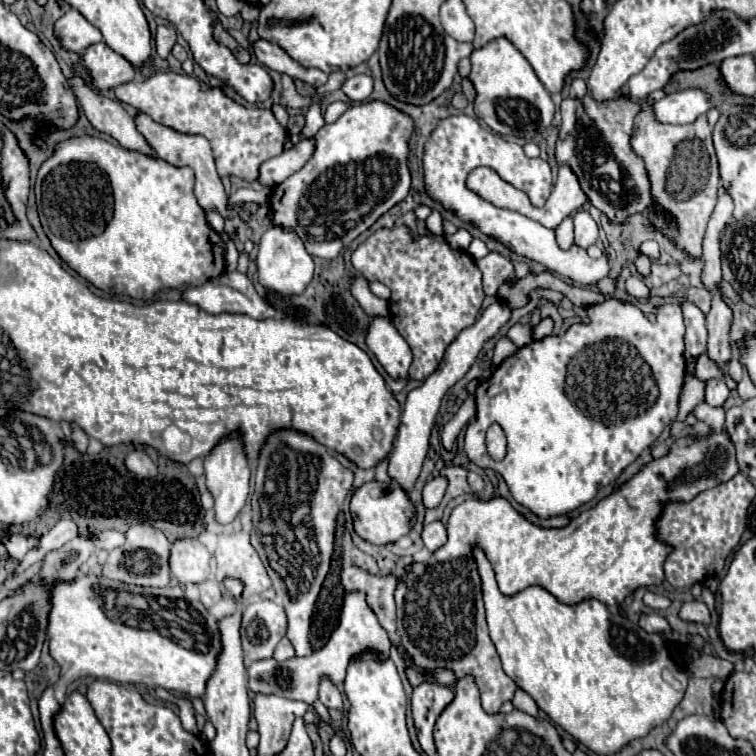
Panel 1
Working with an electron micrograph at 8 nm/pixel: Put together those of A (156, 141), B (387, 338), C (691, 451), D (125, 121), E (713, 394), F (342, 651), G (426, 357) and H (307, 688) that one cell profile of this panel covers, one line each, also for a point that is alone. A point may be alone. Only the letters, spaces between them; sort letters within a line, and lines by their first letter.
A
B
C
D
E
F H
G

